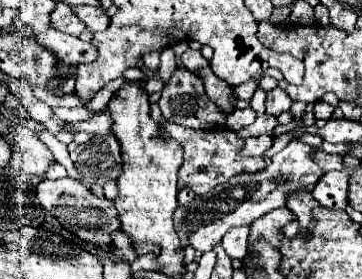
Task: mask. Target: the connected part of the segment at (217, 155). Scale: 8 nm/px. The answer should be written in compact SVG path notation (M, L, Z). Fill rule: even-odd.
M166 123L162 125L162 131L176 139L182 147L184 147L184 163L178 171L178 187L192 187L192 191L198 193L208 193L212 191L212 187L216 187L218 183L224 183L226 179L230 179L230 175L238 175L238 173L256 173L262 171L266 167L262 157L240 157L240 145L242 139L230 131L228 127L220 127L220 129L210 129L210 131L202 131L202 129L186 129L182 125L176 123Z

